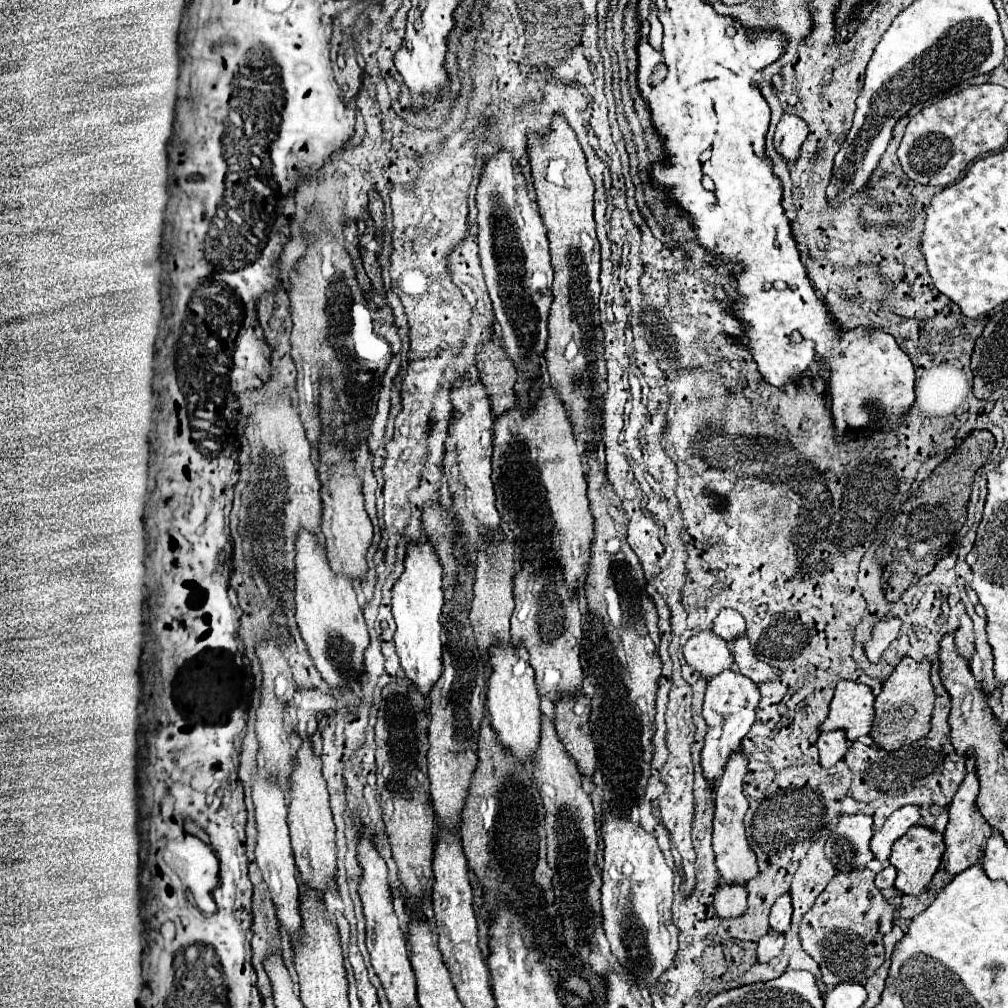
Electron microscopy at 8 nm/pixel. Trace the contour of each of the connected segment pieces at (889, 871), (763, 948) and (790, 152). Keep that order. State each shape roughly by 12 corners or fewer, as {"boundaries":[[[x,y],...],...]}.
{"boundaries":[[[886,866],[876,874],[880,890],[894,886],[896,868]],[[770,930],[758,942],[758,962],[784,948],[784,934]],[[782,114],[774,146],[794,162],[808,136],[808,124],[796,114]]]}

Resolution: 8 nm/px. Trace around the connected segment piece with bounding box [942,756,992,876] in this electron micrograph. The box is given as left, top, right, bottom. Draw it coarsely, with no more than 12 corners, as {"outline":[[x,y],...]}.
{"outline":[[974,756],[944,832],[950,876],[982,858],[990,824],[976,808]]}

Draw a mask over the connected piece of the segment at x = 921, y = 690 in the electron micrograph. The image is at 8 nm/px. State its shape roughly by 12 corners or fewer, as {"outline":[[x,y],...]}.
{"outline":[[904,656],[876,696],[870,736],[898,750],[930,732],[930,662]]}

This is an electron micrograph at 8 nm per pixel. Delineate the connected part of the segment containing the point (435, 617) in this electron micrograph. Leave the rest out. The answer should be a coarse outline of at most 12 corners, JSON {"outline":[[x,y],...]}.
{"outline":[[410,546],[392,588],[394,644],[428,700],[442,674],[442,568]]}

